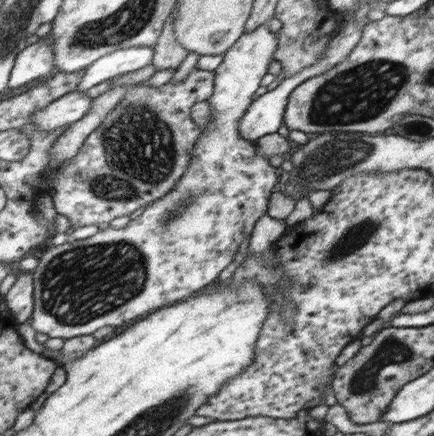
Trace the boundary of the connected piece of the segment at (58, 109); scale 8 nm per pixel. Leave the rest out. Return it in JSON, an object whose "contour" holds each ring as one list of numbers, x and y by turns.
{"contour":[[80,90,67,93,52,102,45,110,36,112,33,115,33,123,44,131,76,123,90,111,93,99]]}

